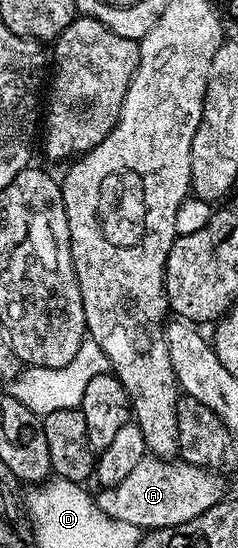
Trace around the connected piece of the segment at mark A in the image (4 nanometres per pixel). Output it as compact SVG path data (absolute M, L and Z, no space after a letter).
M145 454L141 461L134 466L130 474L114 489L100 490L95 493L96 505L111 516L114 520L121 520L132 524L138 530L151 530L154 528L169 528L182 522L190 522L206 510L217 507L221 503L219 471L199 464L187 464L179 458L165 458L163 456Z

